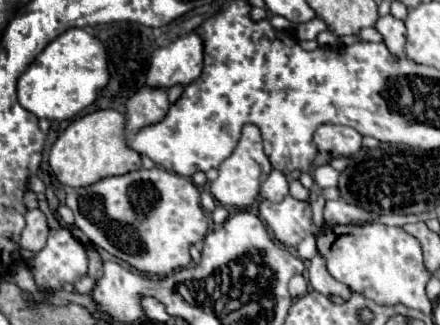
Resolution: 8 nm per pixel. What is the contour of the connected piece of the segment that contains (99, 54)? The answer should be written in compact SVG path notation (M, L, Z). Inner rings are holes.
M69 28L51 44L47 44L35 62L21 74L17 82L17 94L21 106L33 112L37 118L69 120L93 104L107 82L109 70L103 44L83 28Z

